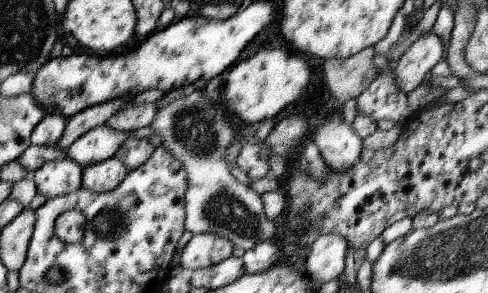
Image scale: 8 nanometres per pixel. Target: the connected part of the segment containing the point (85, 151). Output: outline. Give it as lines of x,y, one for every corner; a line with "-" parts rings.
97,126
91,128
83,135
77,137
71,145
66,149
66,156
85,169
94,163
101,163
110,157
113,157
119,149
119,145
127,139
127,137
137,137
137,139
149,137
155,134
151,127
143,127
141,129
132,129
121,133
121,131
113,131
108,127

